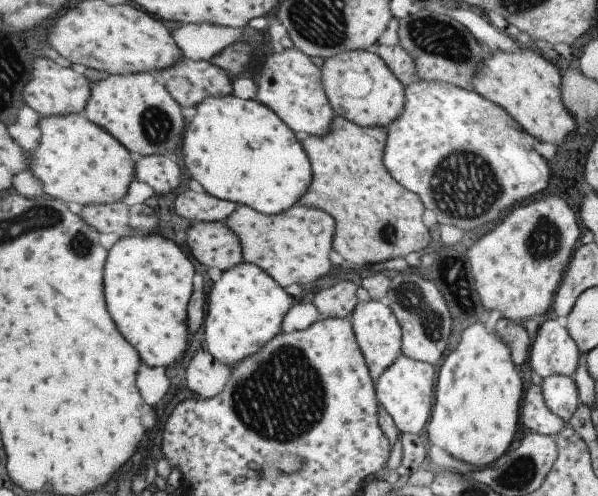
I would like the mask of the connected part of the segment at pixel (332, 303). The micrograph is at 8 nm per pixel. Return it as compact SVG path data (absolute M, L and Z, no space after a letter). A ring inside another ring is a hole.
M342 280L313 295L311 303L317 309L319 319L348 318L357 304L354 294L356 288L352 282Z

